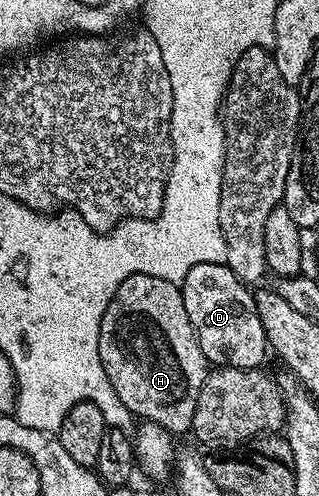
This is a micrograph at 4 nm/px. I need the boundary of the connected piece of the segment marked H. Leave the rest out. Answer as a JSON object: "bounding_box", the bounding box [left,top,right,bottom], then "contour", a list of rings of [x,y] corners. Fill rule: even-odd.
{"bounding_box":[99,272,209,436],"contour":[[[142,272],[127,277],[121,288],[117,288],[109,308],[105,308],[105,316],[101,316],[99,351],[105,376],[109,376],[113,392],[117,392],[121,404],[129,408],[131,415],[144,423],[160,425],[172,436],[186,435],[190,431],[193,412],[197,408],[197,396],[209,373],[209,363],[201,352],[193,324],[189,324],[183,291],[176,283],[165,276]]]}

